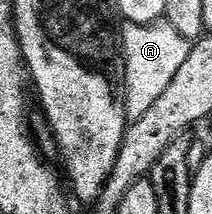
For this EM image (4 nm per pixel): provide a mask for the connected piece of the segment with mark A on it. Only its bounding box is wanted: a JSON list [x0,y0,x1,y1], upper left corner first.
[120,22,192,122]

